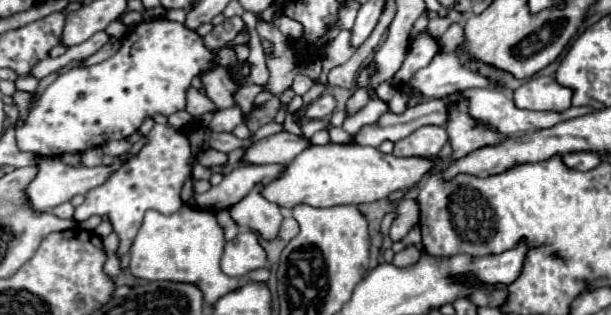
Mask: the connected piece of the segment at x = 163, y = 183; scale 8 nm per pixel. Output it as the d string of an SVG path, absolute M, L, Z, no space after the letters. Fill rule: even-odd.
M154 125L154 129L148 133L150 143L136 155L132 157L128 163L124 163L124 167L120 167L120 171L116 171L116 175L112 175L112 179L108 179L108 183L92 189L86 193L86 199L80 207L76 207L74 211L74 221L78 223L89 219L91 216L106 217L110 219L120 245L118 245L118 255L126 255L140 225L142 225L142 217L148 209L160 211L164 215L176 213L182 207L182 199L180 199L180 189L182 183L186 181L186 177L190 175L190 143L186 133L176 131L168 125Z

